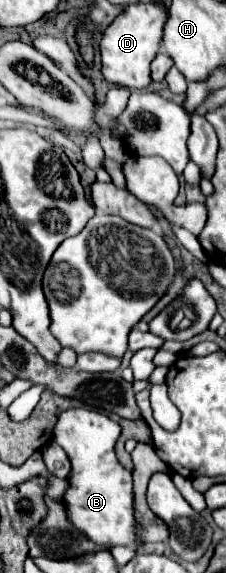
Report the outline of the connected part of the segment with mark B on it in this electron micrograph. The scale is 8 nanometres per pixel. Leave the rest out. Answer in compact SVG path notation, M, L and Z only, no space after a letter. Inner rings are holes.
M73 408L59 414L53 428L55 442L65 450L71 472L67 476L67 490L61 496L69 522L83 532L93 544L113 550L117 546L131 548L135 554L143 546L143 526L135 516L135 496L131 472L121 466L115 456L115 442L121 434L121 426L101 412L87 408Z

